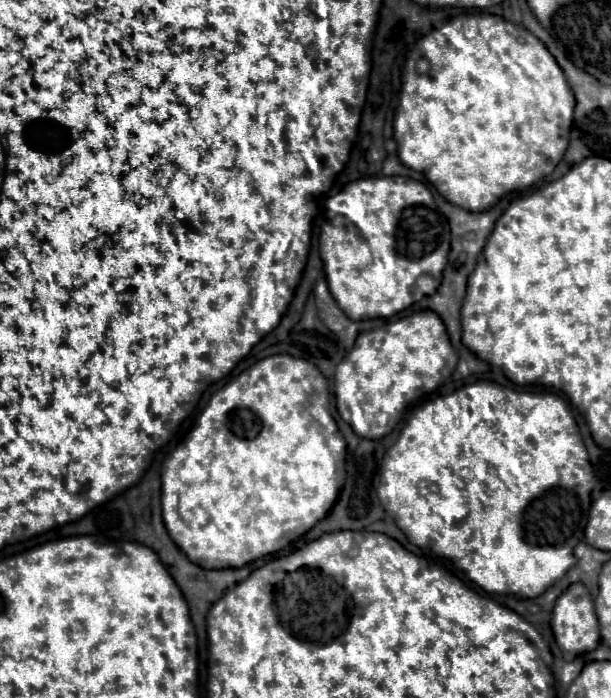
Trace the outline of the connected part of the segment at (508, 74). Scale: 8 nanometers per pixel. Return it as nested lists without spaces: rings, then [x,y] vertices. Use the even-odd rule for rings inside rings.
[[[458,15],[452,21],[448,21],[442,29],[434,29],[428,35],[424,35],[418,43],[420,49],[420,59],[428,63],[428,71],[420,73],[418,67],[410,67],[410,73],[404,77],[402,85],[402,95],[400,95],[400,107],[398,115],[394,119],[394,139],[398,143],[398,157],[400,161],[414,169],[424,173],[424,177],[436,187],[436,191],[448,199],[450,203],[468,209],[468,211],[486,211],[492,207],[492,203],[510,191],[522,191],[544,179],[554,171],[554,167],[560,163],[564,157],[564,151],[568,147],[568,133],[572,127],[572,115],[574,115],[574,93],[566,83],[566,77],[562,69],[558,67],[556,59],[550,55],[550,51],[544,47],[544,43],[528,33],[528,41],[518,41],[514,35],[506,31],[506,21],[498,15]]]

